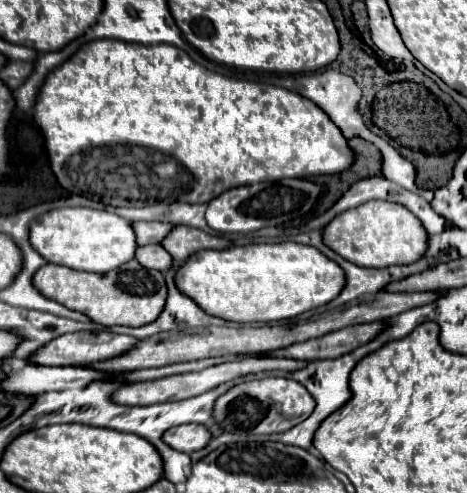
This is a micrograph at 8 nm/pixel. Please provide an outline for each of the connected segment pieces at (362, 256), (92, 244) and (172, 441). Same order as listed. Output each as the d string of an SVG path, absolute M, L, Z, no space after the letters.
M369 201L339 213L323 227L323 241L343 259L359 267L389 267L417 261L427 249L427 233L419 219L405 207L389 201Z
M63 207L51 209L29 223L29 243L47 261L55 265L65 265L77 271L107 273L133 259L137 243L131 223L123 217L107 211L87 209L87 207Z
M177 425L169 431L163 433L163 441L167 445L171 445L171 449L175 451L183 451L183 453L193 453L203 449L209 443L211 435L203 425Z

